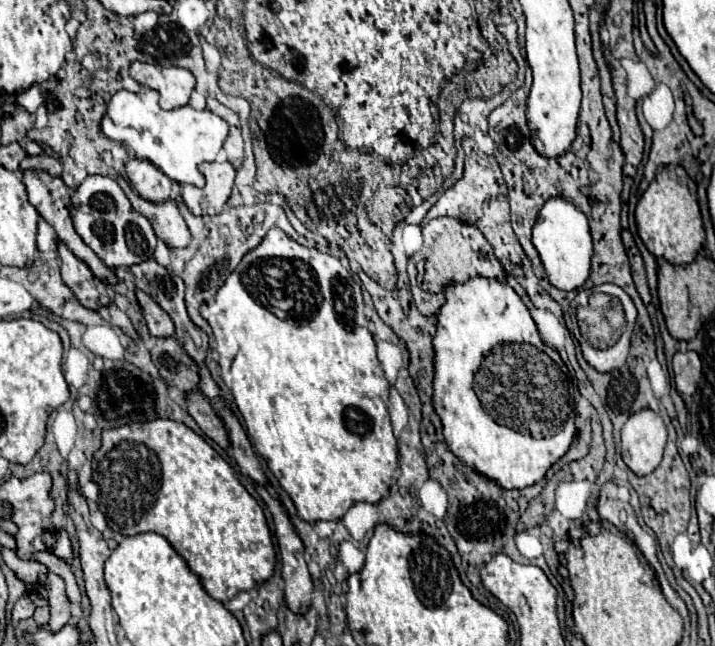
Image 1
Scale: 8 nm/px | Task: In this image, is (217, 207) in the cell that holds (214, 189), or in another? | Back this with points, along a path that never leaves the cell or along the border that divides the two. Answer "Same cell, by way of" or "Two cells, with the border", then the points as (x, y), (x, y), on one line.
Same cell, by way of (217, 198)

